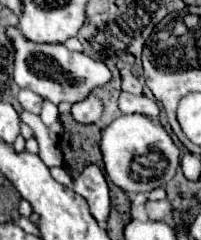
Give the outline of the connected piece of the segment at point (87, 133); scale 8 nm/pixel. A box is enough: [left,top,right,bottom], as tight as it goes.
[58,114,104,178]

